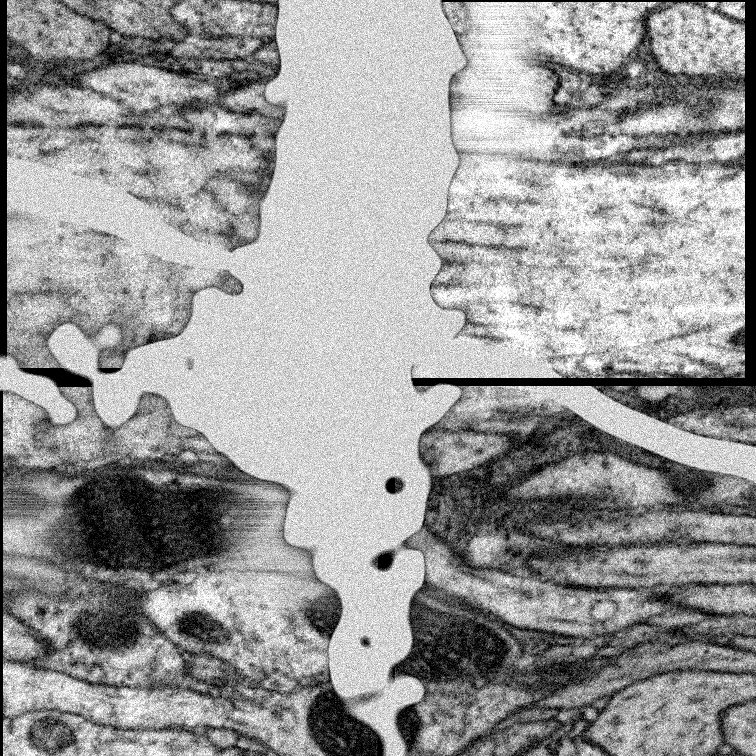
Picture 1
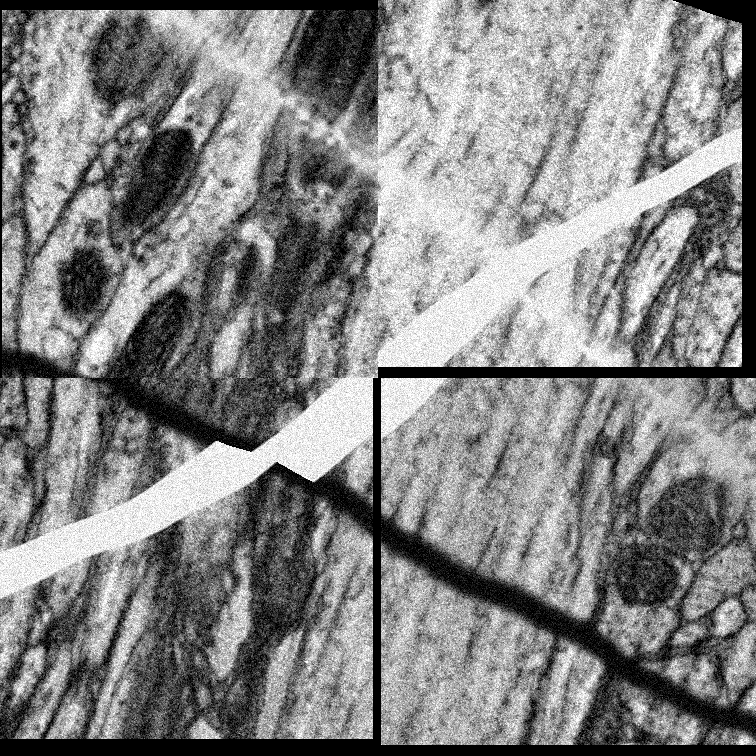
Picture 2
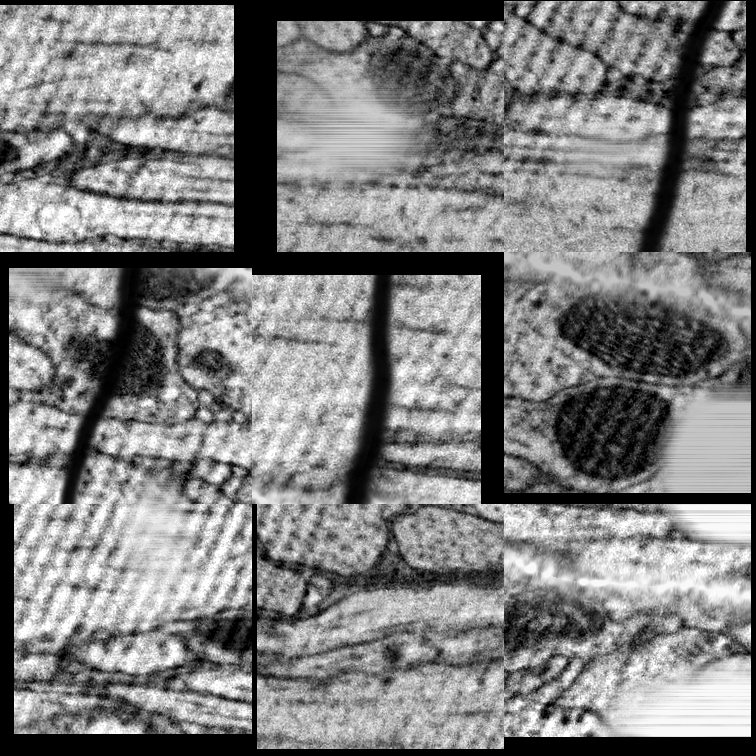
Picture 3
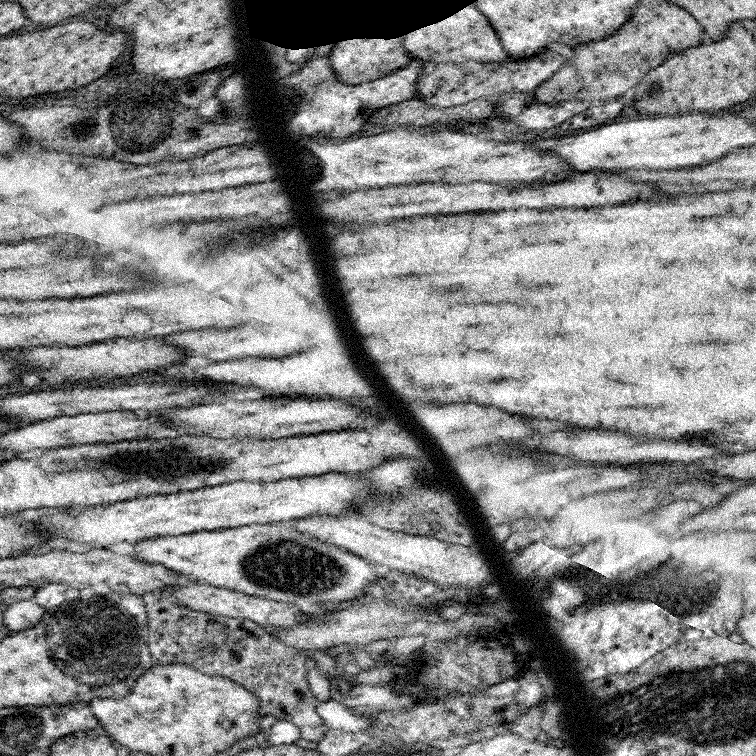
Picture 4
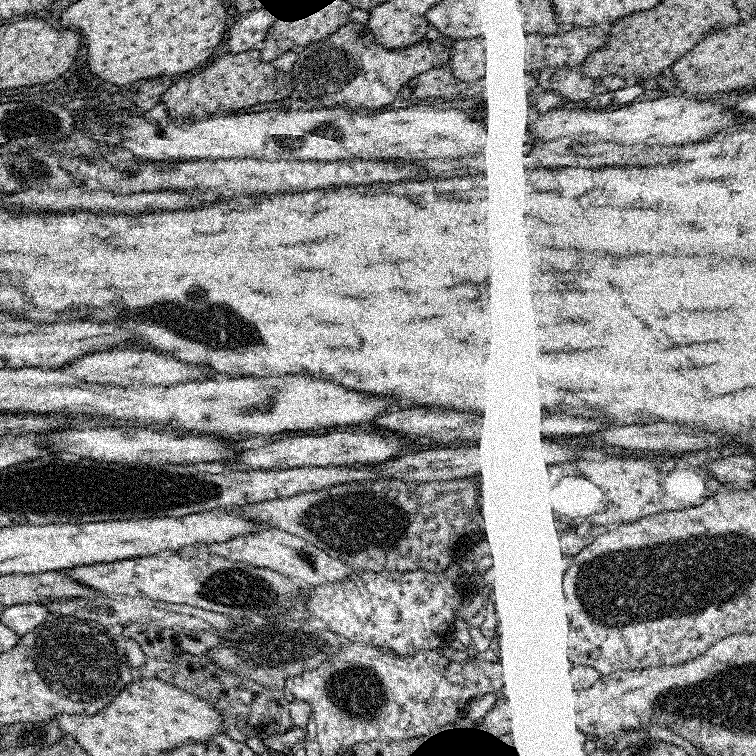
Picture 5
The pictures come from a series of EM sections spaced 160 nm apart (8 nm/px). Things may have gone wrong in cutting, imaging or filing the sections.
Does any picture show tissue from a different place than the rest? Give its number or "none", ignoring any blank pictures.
none

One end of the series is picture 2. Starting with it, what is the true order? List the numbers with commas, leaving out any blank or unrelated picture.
2, 1, 3, 5, 4

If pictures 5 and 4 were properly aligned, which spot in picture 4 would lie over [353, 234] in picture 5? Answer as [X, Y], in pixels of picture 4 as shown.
[382, 260]

